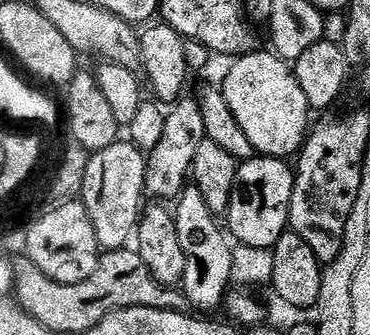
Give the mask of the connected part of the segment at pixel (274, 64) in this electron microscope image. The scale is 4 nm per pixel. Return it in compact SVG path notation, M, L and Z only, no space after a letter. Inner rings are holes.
M267 49L240 55L223 79L221 96L245 138L263 157L294 156L309 134L309 106L289 63Z

